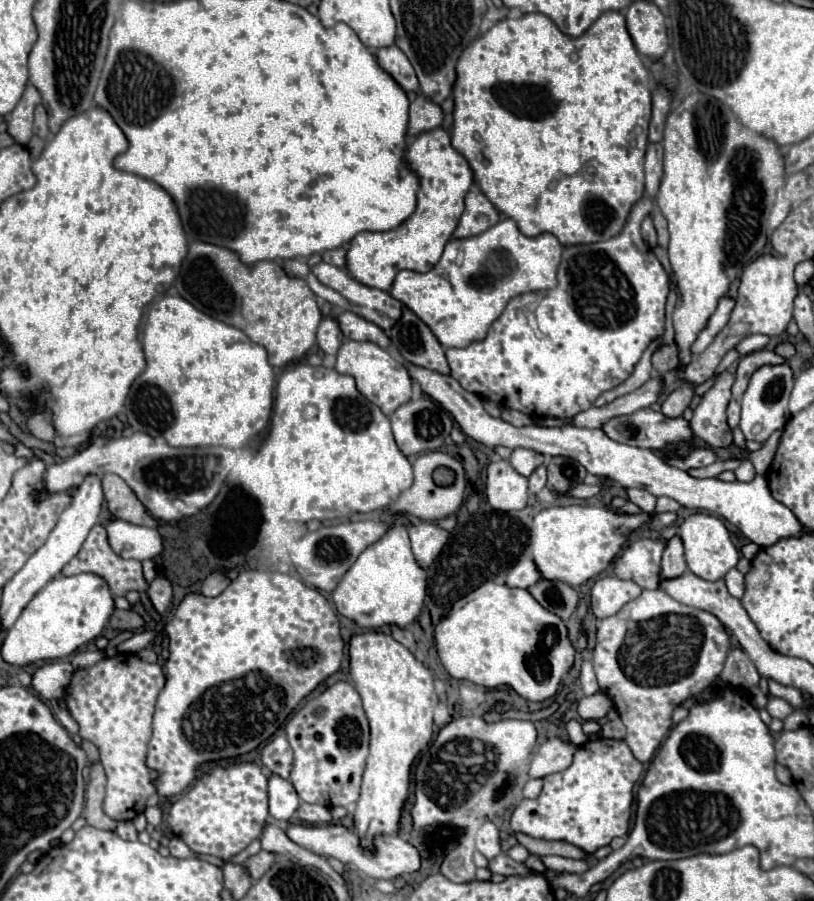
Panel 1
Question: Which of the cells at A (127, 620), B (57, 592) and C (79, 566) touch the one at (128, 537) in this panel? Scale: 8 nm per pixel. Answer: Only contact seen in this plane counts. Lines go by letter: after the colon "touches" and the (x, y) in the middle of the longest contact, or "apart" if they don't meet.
A: apart
B: apart
C: touches (114, 551)

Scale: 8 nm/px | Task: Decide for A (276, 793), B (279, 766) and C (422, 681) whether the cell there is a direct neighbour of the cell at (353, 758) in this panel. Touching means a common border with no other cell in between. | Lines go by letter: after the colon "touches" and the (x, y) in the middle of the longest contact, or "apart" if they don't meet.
A: touches (295, 790)
B: touches (292, 751)
C: touches (368, 741)

